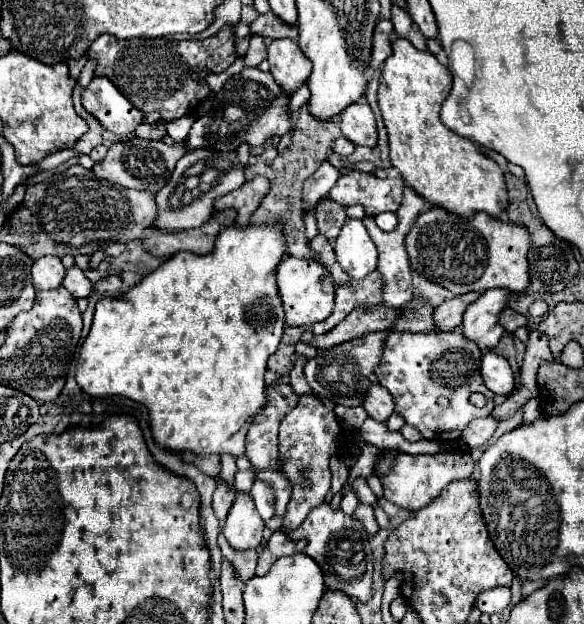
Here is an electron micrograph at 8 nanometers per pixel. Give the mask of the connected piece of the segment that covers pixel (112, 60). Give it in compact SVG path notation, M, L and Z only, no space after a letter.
M226 26L222 28L216 36L206 38L206 40L168 40L168 38L130 38L130 40L116 40L110 34L102 34L94 40L94 44L88 50L88 56L92 60L96 60L96 68L94 74L96 76L106 76L110 78L110 82L138 108L144 112L144 122L150 124L150 120L146 120L146 116L154 116L154 124L156 122L170 122L176 118L182 118L186 114L192 114L198 106L198 102L206 100L210 94L210 86L204 82L204 78L212 72L224 72L234 60L234 40L232 40L232 32L234 28Z

